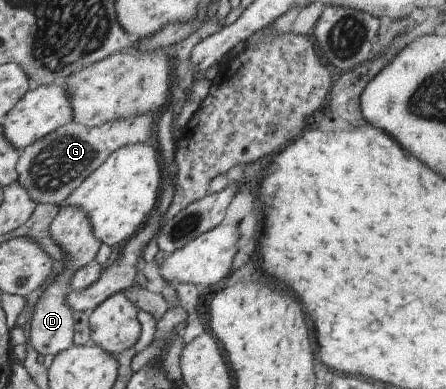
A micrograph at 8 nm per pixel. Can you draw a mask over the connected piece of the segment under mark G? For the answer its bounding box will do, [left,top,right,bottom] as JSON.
[16,114,152,206]

